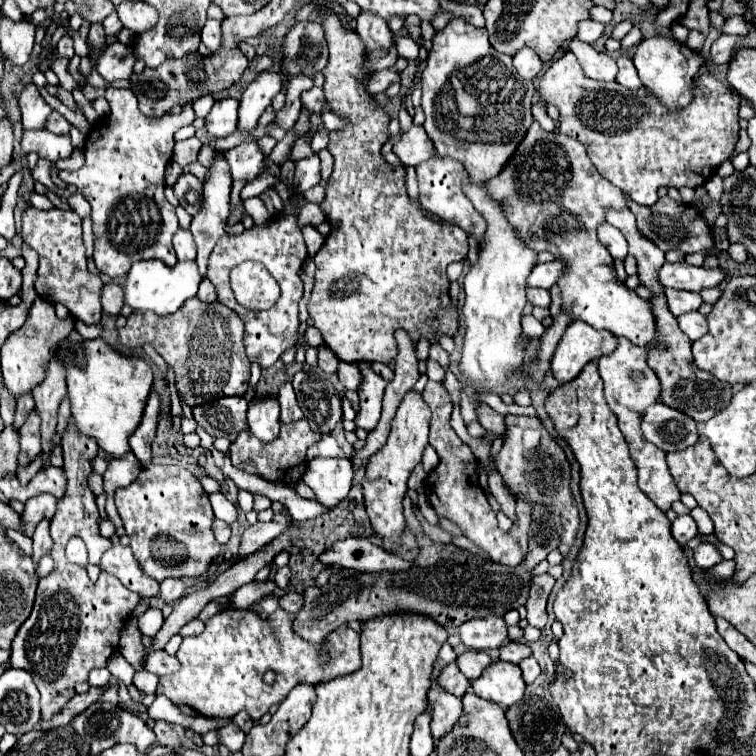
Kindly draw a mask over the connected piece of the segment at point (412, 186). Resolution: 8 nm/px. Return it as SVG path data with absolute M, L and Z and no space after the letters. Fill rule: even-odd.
M406 167L406 187L410 200L414 203L418 202L418 183L416 178L416 171L414 167Z

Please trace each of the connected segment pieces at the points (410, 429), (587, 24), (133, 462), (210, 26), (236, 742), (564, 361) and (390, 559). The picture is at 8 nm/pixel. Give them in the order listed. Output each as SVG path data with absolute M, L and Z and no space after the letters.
M409 390L391 422L391 434L387 438L387 444L371 456L367 464L367 472L363 478L363 496L365 496L365 510L371 520L371 526L377 536L389 538L393 542L401 542L401 534L407 528L405 516L403 516L403 496L407 492L407 480L411 476L411 470L417 462L421 462L421 454L427 446L427 434L429 434L429 420L431 410L427 408L423 396L415 390Z
M583 20L579 22L579 30L577 30L577 38L583 42L595 42L599 36L603 34L603 24L595 22L595 20Z
M129 452L125 458L113 458L109 462L109 470L103 474L105 480L105 492L107 492L107 514L116 527L122 527L123 522L113 504L113 492L121 486L129 486L141 472L139 460Z
M209 18L203 26L203 32L201 32L201 42L209 48L209 50L217 50L219 44L221 44L221 22L219 20L213 20Z
M231 722L227 728L221 728L219 730L221 734L221 744L225 744L229 750L237 752L243 748L243 742L245 742L245 734Z
M573 320L563 338L559 340L555 354L551 358L551 372L563 382L571 382L587 362L611 354L617 346L617 340L607 330L595 330L581 320Z
M355 536L337 540L331 546L331 550L327 550L319 556L319 560L325 564L353 568L357 572L401 570L401 568L411 566L411 562L405 562L399 556L387 554L383 548L375 546L369 538L355 538Z

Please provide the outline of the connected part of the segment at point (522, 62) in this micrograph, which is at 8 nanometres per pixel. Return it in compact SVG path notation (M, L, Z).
M521 48L521 50L513 56L513 66L515 66L515 70L517 70L523 78L533 80L533 78L539 74L543 62L539 60L539 56L537 56L531 48Z

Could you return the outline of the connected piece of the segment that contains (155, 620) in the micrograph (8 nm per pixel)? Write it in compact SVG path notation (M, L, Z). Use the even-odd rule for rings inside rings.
M149 608L143 616L139 616L139 630L143 632L143 634L147 634L147 636L155 636L157 634L157 630L161 628L161 624L163 624L163 614L161 614L161 610L157 610L157 608Z

